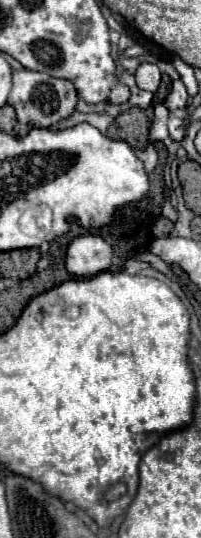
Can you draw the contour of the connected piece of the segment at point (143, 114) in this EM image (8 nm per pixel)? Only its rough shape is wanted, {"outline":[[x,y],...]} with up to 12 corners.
{"outline":[[129,108],[107,130],[133,150],[149,144],[153,108]]}

